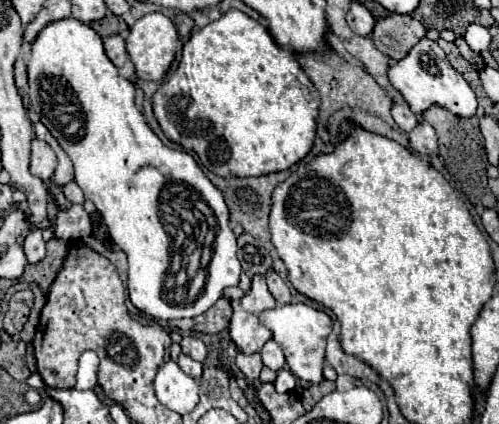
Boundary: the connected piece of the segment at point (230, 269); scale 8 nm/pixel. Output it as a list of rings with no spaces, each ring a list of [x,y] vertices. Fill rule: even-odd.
[[[75,18],[53,22],[33,42],[27,70],[31,108],[71,158],[77,186],[85,198],[93,200],[111,240],[129,258],[127,286],[133,306],[157,320],[193,318],[209,310],[227,286],[239,286],[241,264],[237,260],[237,242],[229,228],[229,208],[223,194],[211,184],[189,152],[167,148],[153,134],[133,102],[133,82],[121,78],[111,60],[107,60],[101,36]],[[41,78],[65,78],[81,106],[71,114],[71,120],[59,120],[59,114],[47,114],[49,110],[45,110],[39,94]],[[163,198],[169,198],[169,204],[183,204],[183,208],[175,206],[173,214],[189,214],[191,208],[191,214],[201,214],[203,228],[217,230],[207,280],[193,302],[171,302],[163,294],[171,264],[171,236],[163,226]]]

